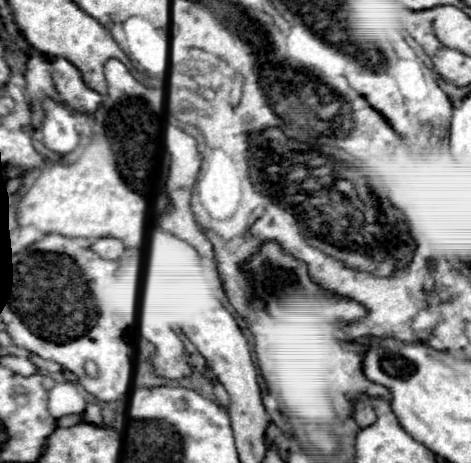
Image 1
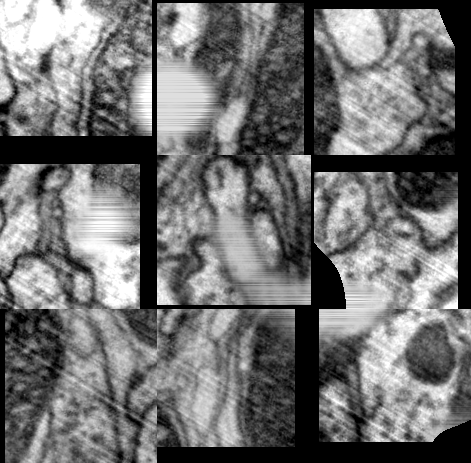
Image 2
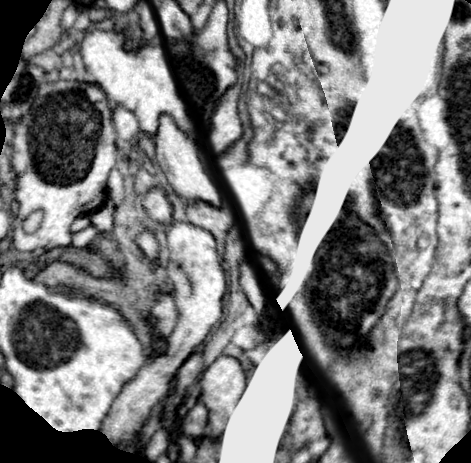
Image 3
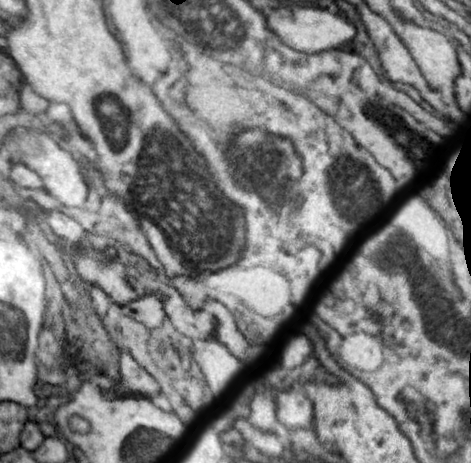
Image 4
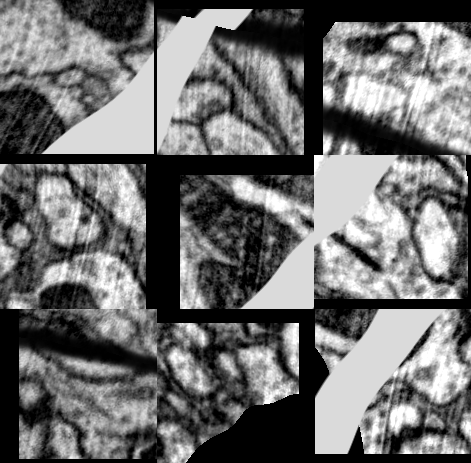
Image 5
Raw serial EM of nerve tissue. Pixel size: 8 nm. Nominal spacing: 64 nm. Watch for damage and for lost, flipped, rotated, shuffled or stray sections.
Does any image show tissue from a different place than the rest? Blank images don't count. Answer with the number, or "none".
none

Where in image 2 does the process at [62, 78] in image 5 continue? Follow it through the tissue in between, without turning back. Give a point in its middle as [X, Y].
[53, 180]

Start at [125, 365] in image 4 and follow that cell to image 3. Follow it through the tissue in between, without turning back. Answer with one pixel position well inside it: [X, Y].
[102, 221]

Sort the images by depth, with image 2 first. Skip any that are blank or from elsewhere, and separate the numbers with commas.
2, 5, 1, 3, 4

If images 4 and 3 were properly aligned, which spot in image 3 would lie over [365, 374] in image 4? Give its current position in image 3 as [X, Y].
[239, 5]

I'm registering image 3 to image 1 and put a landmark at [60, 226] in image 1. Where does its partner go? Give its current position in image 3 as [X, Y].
[109, 82]

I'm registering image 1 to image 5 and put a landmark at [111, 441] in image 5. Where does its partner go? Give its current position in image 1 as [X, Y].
[360, 344]

